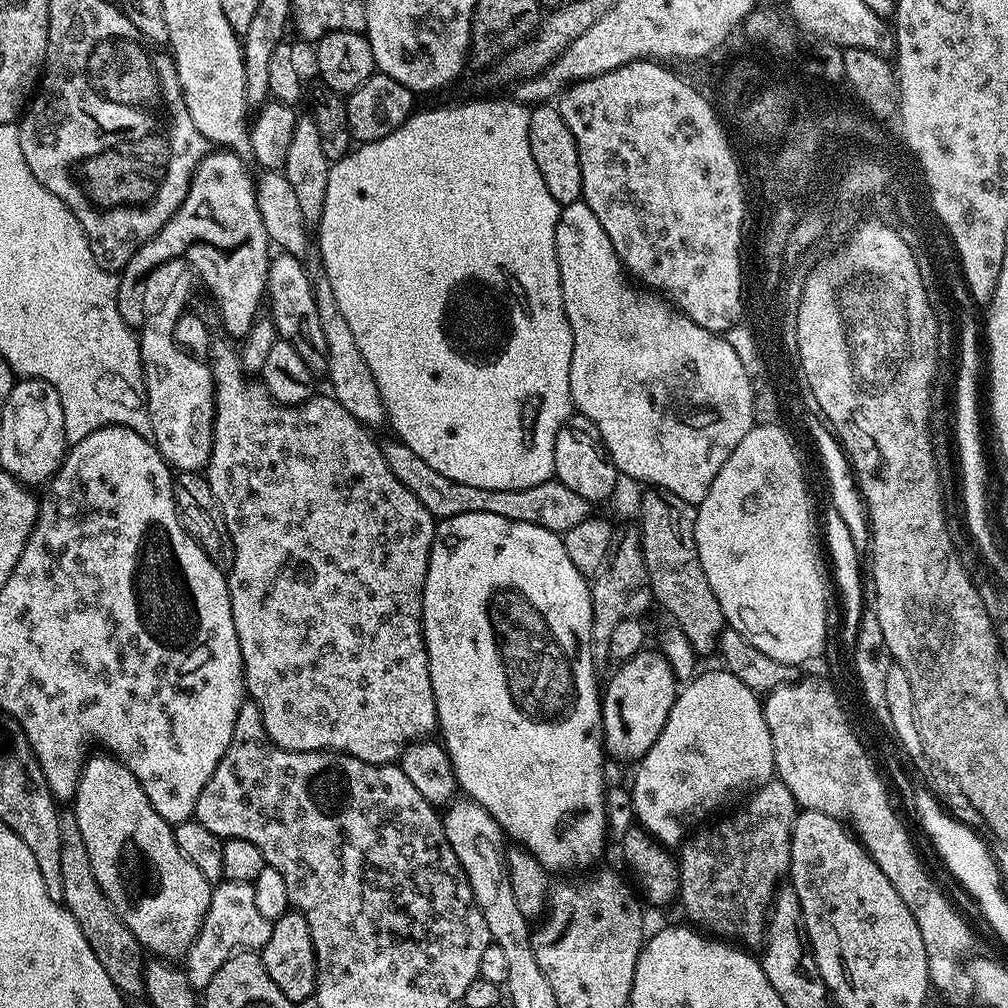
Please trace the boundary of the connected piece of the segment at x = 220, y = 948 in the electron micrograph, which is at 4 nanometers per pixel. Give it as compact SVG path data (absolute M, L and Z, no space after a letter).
M221 880L213 887L210 898L210 910L198 930L192 945L188 947L187 956L183 957L182 967L190 986L197 990L208 987L210 978L226 966L231 956L238 952L262 950L270 942L272 921L267 920L258 910L254 899L254 886L246 882Z

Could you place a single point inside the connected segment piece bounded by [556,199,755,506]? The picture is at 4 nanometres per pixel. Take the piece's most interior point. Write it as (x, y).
(670, 400)

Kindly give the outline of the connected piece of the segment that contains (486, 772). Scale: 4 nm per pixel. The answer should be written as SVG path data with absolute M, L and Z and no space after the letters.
M458 514L458 515L457 515L457 516L455 516L455 517L454 517L454 518L450 518L450 519L449 519L449 520L442 520L442 521L439 521L439 523L437 523L437 525L436 525L436 533L435 533L435 534L434 534L434 542L433 542L433 543L432 543L432 549L431 549L431 550L430 550L430 558L429 558L429 559L428 559L428 573L427 573L427 574L426 574L426 586L425 586L425 587L424 587L424 641L425 641L425 642L426 642L426 650L427 650L427 651L428 651L428 665L429 665L429 666L430 666L430 686L431 686L431 687L432 687L432 689L433 689L433 690L434 690L434 702L435 702L435 703L436 703L436 722L437 722L437 725L438 725L438 736L439 736L439 739L440 739L440 740L441 740L441 741L442 741L442 743L443 743L443 746L444 746L444 749L445 749L445 750L446 750L446 751L447 751L447 752L448 752L448 757L449 757L449 758L450 758L450 762L451 762L451 763L452 763L452 765L453 765L453 766L454 766L454 774L455 774L455 775L456 775L456 783L457 783L457 785L458 785L458 788L459 788L459 791L460 791L460 792L461 792L461 793L463 793L463 795L464 795L464 796L465 796L465 797L467 797L467 799L469 799L469 800L473 800L473 801L474 801L474 802L478 802L478 803L479 803L479 804L480 804L480 805L482 805L482 807L483 807L483 808L484 808L484 809L486 809L486 811L487 811L487 812L489 812L489 813L490 813L490 814L491 814L491 816L492 816L492 817L493 817L493 818L495 818L495 819L496 819L496 821L497 821L497 822L498 822L498 826L499 826L499 827L500 827L500 828L501 828L501 829L502 829L502 831L503 831L503 832L505 832L505 834L507 834L507 835L508 835L508 836L509 836L509 837L511 837L511 839L512 839L512 836L513 836L513 838L514 838L514 839L516 839L516 840L513 840L513 841L515 841L515 843L516 843L516 844L517 844L517 845L519 845L519 847L522 847L522 848L524 848L524 849L526 849L526 851L527 851L527 852L532 852L532 853L533 853L533 854L534 854L534 858L538 858L538 862L539 862L539 863L540 863L540 864L541 864L541 865L542 865L542 867L544 867L544 868L546 868L546 869L548 869L548 871L549 871L549 873L552 873L552 874L556 874L556 872L564 872L564 871L568 871L568 872L572 872L572 871L574 871L574 870L575 870L575 868L584 868L584 867L585 867L585 868L584 868L584 869L587 869L587 868L588 868L588 867L589 867L589 866L592 866L592 865L588 865L588 866L587 866L587 864L592 864L592 863L594 863L594 862L595 862L595 860L596 860L596 859L598 859L598 858L599 858L599 856L600 856L600 855L602 855L602 854L603 854L603 852L604 852L604 840L605 840L605 841L607 841L607 840L608 840L608 839L609 839L609 835L608 835L608 819L607 819L607 818L606 818L606 810L605 810L605 809L604 809L604 798L605 798L605 795L606 795L606 783L605 783L605 784L604 784L604 760L605 760L605 761L606 761L606 753L605 753L605 750L604 750L604 728L603 728L603 727L602 727L602 725L601 725L601 724L600 724L600 706L601 706L601 703L602 703L602 688L601 688L601 685L600 685L600 684L599 684L599 683L598 683L598 684L597 684L597 685L596 685L596 675L598 675L598 669L597 669L597 666L596 666L596 663L594 663L594 661L593 661L593 660L592 660L592 646L591 646L591 642L592 642L592 639L591 639L591 638L590 638L590 626L591 626L591 625L592 625L592 589L591 589L591 587L590 587L590 584L589 584L589 581L588 581L588 580L587 580L587 579L586 579L586 576L585 576L585 573L582 573L582 572L580 572L580 571L579 571L579 570L578 570L578 566L574 566L574 562L570 562L570 557L569 557L569 556L568 556L568 555L567 555L567 554L566 554L566 546L565 546L565 545L564 545L564 542L563 542L563 539L561 539L561 537L560 537L560 536L559 536L559 535L557 535L557 533L554 533L554 532L551 532L551 531L550 531L550 530L546 530L546 529L545 529L545 528L543 528L543 527L542 527L542 526L534 526L534 525L533 525L533 524L531 524L531 523L530 523L530 522L514 522L514 521L513 521L513 520L511 520L511 519L510 519L510 518L501 518L501 516L499 516L499 515L498 515L498 514Z

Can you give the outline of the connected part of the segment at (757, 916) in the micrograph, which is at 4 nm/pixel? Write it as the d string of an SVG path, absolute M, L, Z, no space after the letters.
M773 778L767 784L763 784L761 788L751 793L747 800L748 805L741 812L736 812L733 816L710 825L709 828L701 827L696 830L701 830L701 832L693 831L684 843L679 845L678 900L684 903L684 912L693 920L689 920L693 925L704 930L711 930L737 945L756 950L766 939L772 898L776 894L778 885L788 876L792 823L796 821L798 805L788 787L778 778Z

